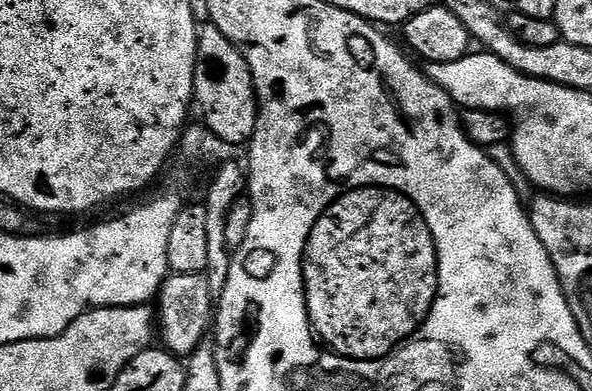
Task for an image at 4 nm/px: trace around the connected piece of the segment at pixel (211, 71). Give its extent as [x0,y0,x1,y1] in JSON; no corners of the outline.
[195,23,259,146]

